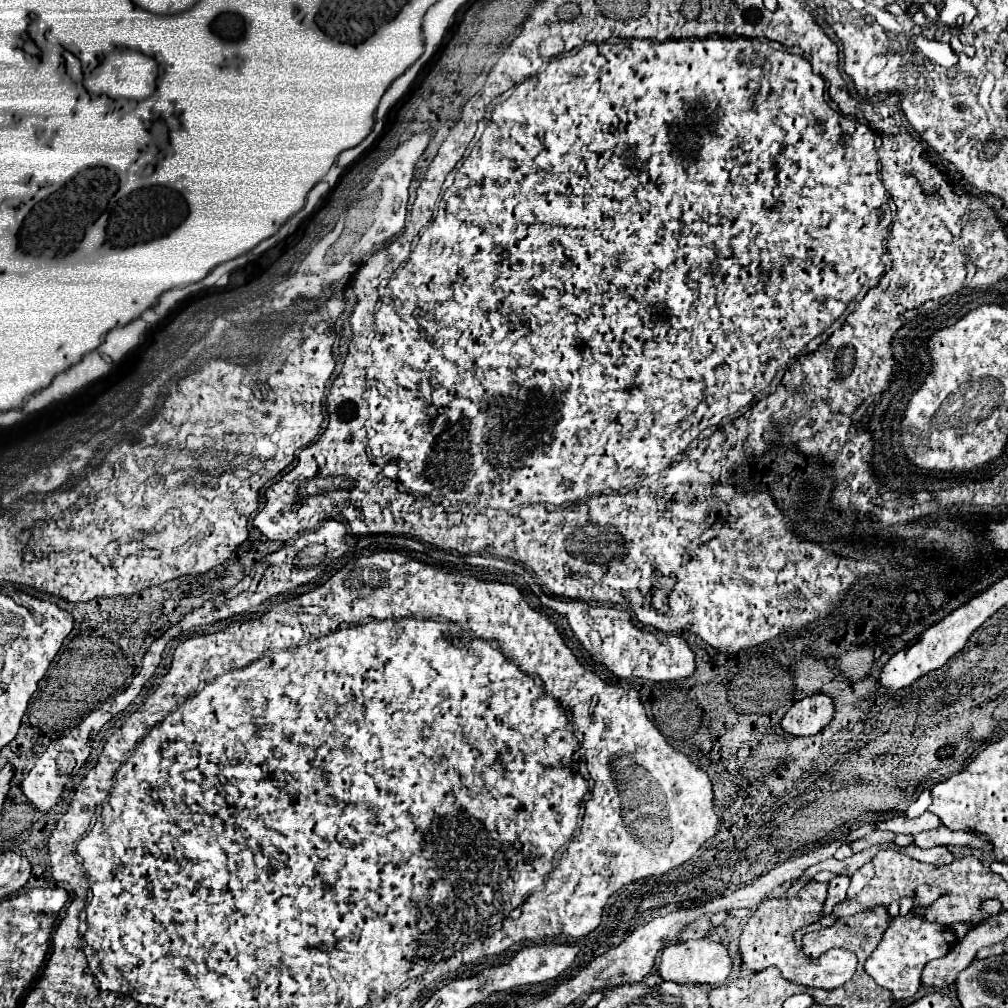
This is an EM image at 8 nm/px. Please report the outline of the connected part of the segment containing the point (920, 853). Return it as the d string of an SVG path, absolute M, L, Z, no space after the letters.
M907 845L907 847L897 847L903 853L907 853L909 857L915 857L923 863L933 863L933 865L945 865L951 863L953 853L947 847L933 847L933 849L921 849L917 845Z

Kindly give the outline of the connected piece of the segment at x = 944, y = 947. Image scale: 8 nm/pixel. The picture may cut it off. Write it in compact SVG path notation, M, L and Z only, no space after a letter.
M913 911L905 917L893 917L889 929L883 933L881 943L873 951L873 955L865 963L865 971L875 979L877 985L889 989L897 1001L909 999L917 993L919 973L927 965L927 961L937 959L939 953L947 953L953 943L953 933L949 927L941 927L937 923L927 923L913 915Z

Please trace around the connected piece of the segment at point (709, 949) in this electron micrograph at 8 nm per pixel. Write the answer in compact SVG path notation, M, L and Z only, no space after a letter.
M695 939L695 941L683 941L675 943L663 949L659 975L665 981L675 983L707 983L707 985L721 985L733 969L733 961L729 957L729 949L723 943L711 941L711 939Z

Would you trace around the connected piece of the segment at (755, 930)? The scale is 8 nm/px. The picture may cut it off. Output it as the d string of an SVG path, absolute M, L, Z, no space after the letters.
M807 883L795 899L767 899L763 901L751 919L743 927L743 935L739 939L739 951L743 963L749 971L763 971L771 965L779 967L783 977L791 983L831 990L843 985L847 979L855 975L858 959L851 951L845 949L831 949L821 959L809 959L793 941L793 933L802 926L818 921L823 901L827 897L825 883Z

